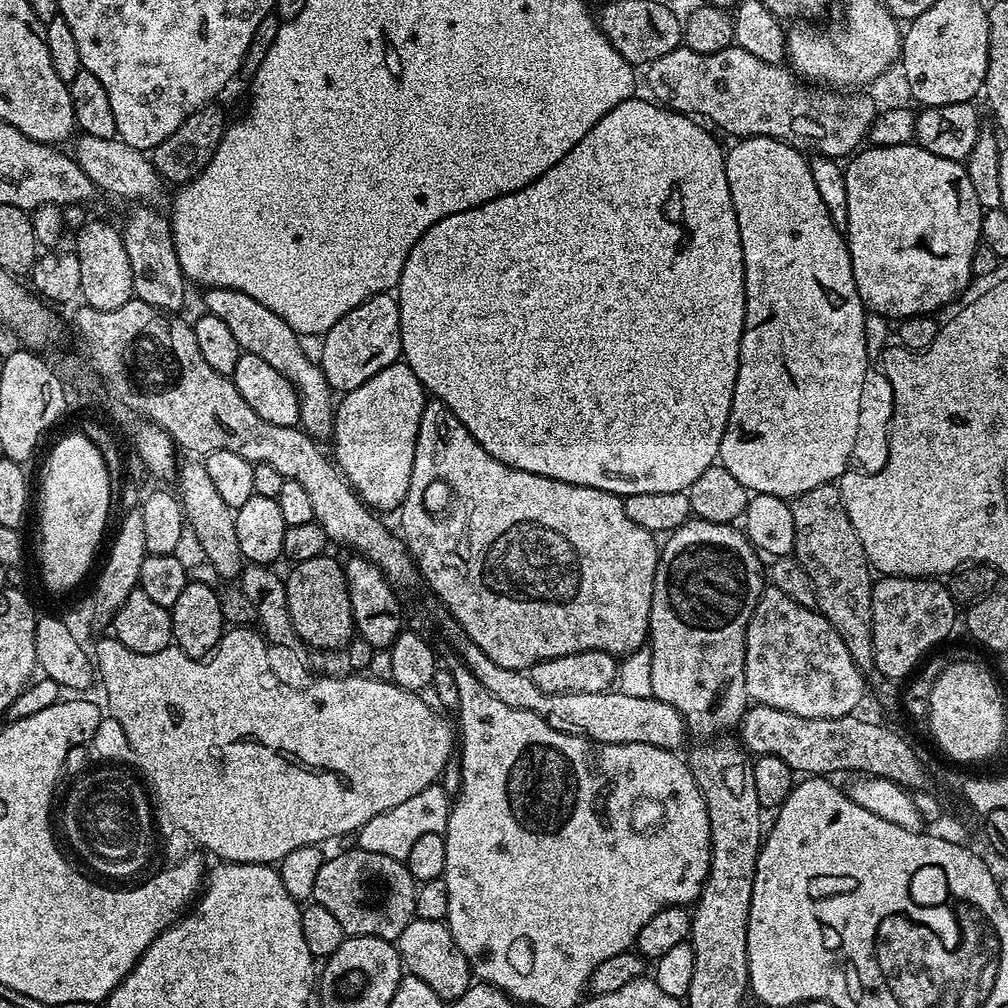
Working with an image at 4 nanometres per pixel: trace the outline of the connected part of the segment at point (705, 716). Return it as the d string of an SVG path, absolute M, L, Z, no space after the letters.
M689 518L681 528L667 533L665 540L668 541L665 544L663 541L659 549L660 561L656 563L648 619L652 695L682 714L693 737L716 736L727 728L735 729L750 704L744 673L746 630L760 593L766 587L766 576L762 568L760 572L761 557L756 548L744 532L731 523Z

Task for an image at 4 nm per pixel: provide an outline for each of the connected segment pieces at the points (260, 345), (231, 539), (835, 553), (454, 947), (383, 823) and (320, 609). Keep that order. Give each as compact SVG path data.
M210 288L203 294L205 295L203 311L220 319L234 333L240 351L258 354L258 358L265 360L269 366L274 366L274 370L278 370L282 378L292 383L298 394L299 427L317 442L331 441L336 417L334 393L326 382L319 363L304 353L304 348L300 345L303 344L301 337L297 336L294 330L290 330L290 326L286 326L286 322L282 322L282 318L278 318L274 310L250 298L250 294L229 288Z
M184 458L178 464L180 488L178 495L180 504L184 507L184 519L187 527L196 535L196 544L204 551L208 564L221 576L224 582L236 582L245 568L246 561L242 549L238 546L238 530L236 529L236 514L233 508L218 495L218 489L206 471L203 459Z
M835 483L814 486L814 490L795 497L790 505L794 516L794 555L802 570L810 574L817 609L834 626L860 671L873 673L876 665L872 628L874 572L846 514L840 489Z
M414 918L402 930L396 941L403 967L411 974L422 978L440 1000L451 1002L457 1000L471 987L474 977L466 956L462 954L458 944L445 921Z
M439 783L426 786L414 798L406 798L406 802L398 802L390 810L370 818L361 826L360 831L355 833L355 843L362 850L370 850L374 854L386 854L395 860L407 861L410 850L418 838L426 834L438 834L443 836L448 825L448 816L452 813L450 796L443 791Z
M325 554L318 558L310 558L310 562L302 562L301 564L292 564L290 570L292 573L287 573L284 585L286 586L286 602L290 602L290 618L294 622L294 630L299 634L300 639L308 645L309 649L316 650L316 648L337 648L343 649L348 641L353 639L354 629L352 626L352 611L350 610L350 594L346 586L346 578L344 577L343 563L338 559L335 560L332 554Z

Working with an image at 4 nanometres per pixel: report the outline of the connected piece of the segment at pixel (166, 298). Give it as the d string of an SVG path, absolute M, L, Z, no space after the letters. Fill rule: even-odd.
M136 206L122 223L122 235L126 255L130 257L132 294L135 299L173 314L181 311L184 304L186 277L178 262L178 254L172 237L172 225L152 209L152 206Z

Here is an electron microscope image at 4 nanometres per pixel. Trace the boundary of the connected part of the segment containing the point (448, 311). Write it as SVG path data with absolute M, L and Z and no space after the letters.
M633 98L626 102L618 102L610 114L606 114L593 128L559 160L546 170L534 182L530 182L522 190L514 190L505 196L494 198L485 204L474 206L470 210L462 210L458 214L450 214L442 218L442 222L434 222L426 234L414 242L410 254L406 258L406 266L402 266L402 274L398 285L398 299L400 302L400 351L403 363L418 374L418 382L422 382L425 393L429 397L441 400L449 410L470 430L470 434L498 462L511 468L526 470L530 474L538 474L546 478L554 478L558 482L570 482L587 488L597 488L613 492L615 496L625 497L630 494L666 494L667 492L683 492L690 488L700 474L708 467L717 463L720 455L722 434L726 430L726 422L730 418L730 406L734 398L734 386L738 378L740 365L740 343L744 333L744 315L746 302L744 301L744 259L742 258L742 234L738 234L738 214L734 214L734 202L730 198L730 182L726 182L726 166L724 165L725 149L703 128L703 123L697 122L683 112L675 112L672 108L665 108L659 102L651 99L639 100Z

